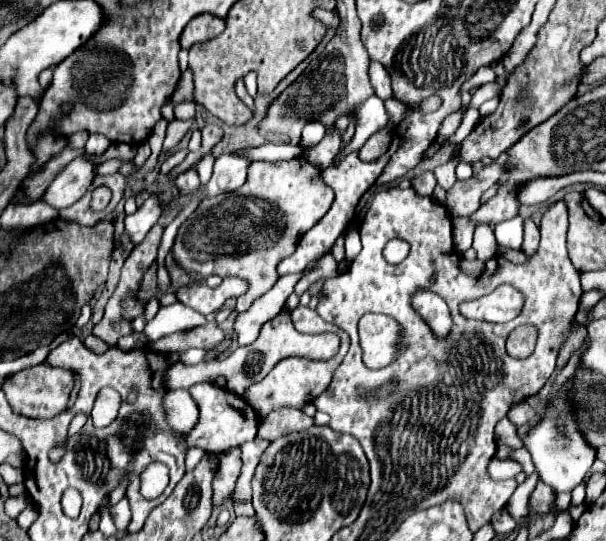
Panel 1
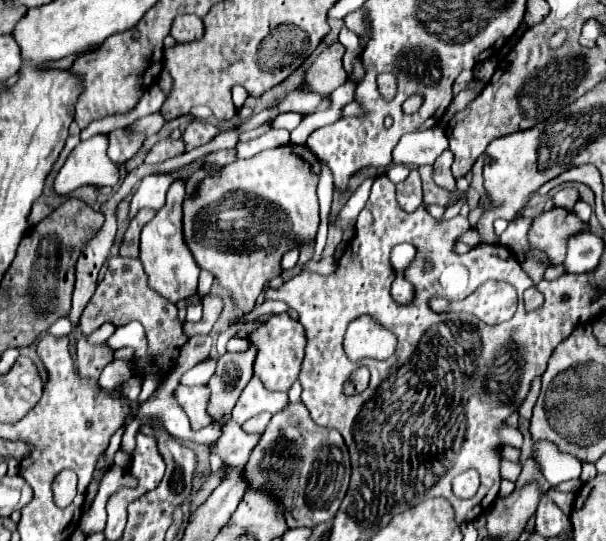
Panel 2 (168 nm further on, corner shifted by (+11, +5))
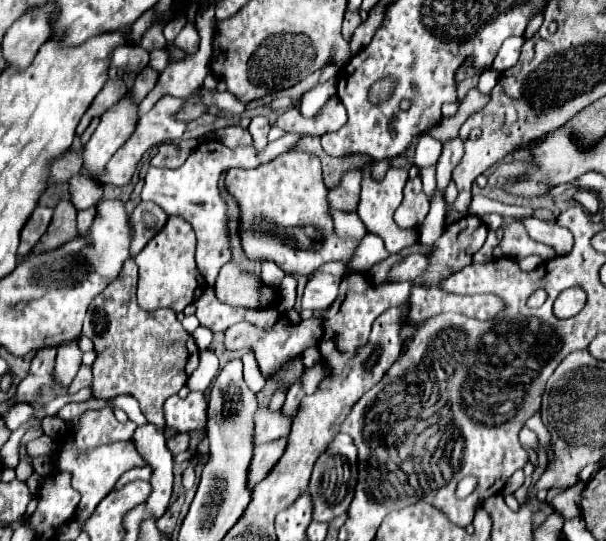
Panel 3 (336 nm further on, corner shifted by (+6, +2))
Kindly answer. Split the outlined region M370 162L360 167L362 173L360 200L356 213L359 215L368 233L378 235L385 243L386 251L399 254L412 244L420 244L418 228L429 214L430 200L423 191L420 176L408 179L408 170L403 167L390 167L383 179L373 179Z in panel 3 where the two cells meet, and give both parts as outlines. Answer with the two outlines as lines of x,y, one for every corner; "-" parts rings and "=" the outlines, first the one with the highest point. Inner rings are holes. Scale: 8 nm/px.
364,162
360,167
362,173
360,200
357,206
356,213
359,215
363,224
368,230
368,233
378,235
385,243
386,251
390,254
399,254
402,249
411,246
412,244
420,244
420,235
418,228
399,228
394,221
394,214
398,205
403,199
403,189
408,180
408,170
403,167
390,167
387,169
383,179
373,179
371,174
370,162
=
420,176
408,179
403,189
403,199
394,214
399,228
419,228
430,210
430,200
423,191

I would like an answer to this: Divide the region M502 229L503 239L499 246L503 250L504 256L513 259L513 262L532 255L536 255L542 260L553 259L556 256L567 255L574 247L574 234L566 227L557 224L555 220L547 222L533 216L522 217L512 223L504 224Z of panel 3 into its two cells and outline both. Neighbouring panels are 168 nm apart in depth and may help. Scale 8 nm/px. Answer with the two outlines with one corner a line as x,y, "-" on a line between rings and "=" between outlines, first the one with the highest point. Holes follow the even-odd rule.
532,216
522,217
518,222
525,226
530,239
553,247
556,256
567,255
574,247
574,234
555,220
547,222
=
518,220
504,224
502,229
503,239
499,246
503,250
504,256
513,259
513,262
532,255
536,255
542,260
556,257
556,250
553,250
553,247
530,239
525,226

